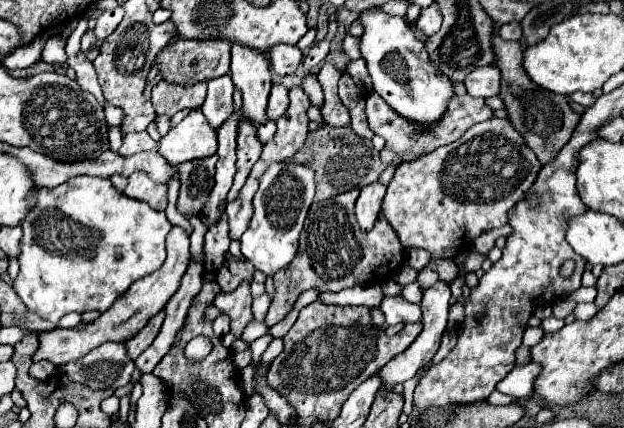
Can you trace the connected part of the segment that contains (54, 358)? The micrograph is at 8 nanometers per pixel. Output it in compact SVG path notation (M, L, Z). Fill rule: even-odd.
M173 226L171 232L167 234L167 260L163 262L163 266L159 270L155 270L153 274L141 278L139 282L133 282L131 290L123 298L115 300L115 304L107 312L103 312L97 320L87 322L87 324L81 322L69 330L55 328L51 332L41 332L37 336L39 348L33 354L33 362L49 360L55 366L61 366L75 358L81 358L83 354L87 354L89 350L93 350L95 346L99 346L103 342L125 342L125 340L133 338L149 322L149 318L153 318L159 310L163 310L163 306L167 304L171 294L175 294L175 290L179 288L181 276L185 274L189 256L191 256L189 254L189 236L191 236L191 232L187 232L179 226ZM129 324L131 324L131 336L129 336Z

